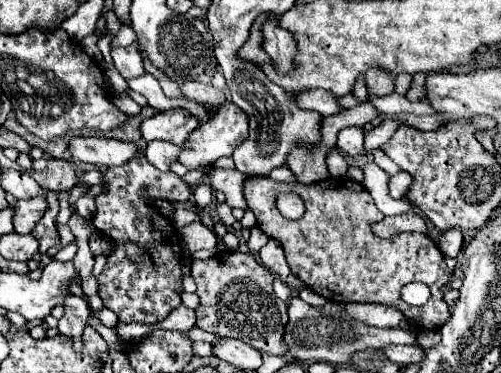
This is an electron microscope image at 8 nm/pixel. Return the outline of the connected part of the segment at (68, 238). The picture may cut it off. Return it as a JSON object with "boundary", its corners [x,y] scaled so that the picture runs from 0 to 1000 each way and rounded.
{"boundary":[[[112,598],[112,609],[124,641],[120,643],[118,654],[114,654],[110,662],[104,662],[102,668],[98,668],[98,673],[94,673],[94,681],[104,689],[122,668],[150,649],[150,635],[142,622],[142,614],[136,609],[136,603]]]}

